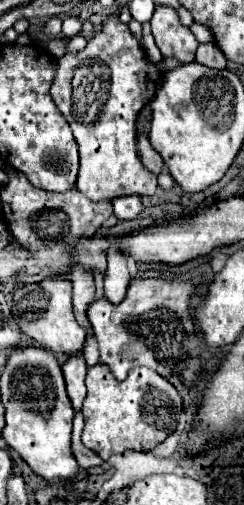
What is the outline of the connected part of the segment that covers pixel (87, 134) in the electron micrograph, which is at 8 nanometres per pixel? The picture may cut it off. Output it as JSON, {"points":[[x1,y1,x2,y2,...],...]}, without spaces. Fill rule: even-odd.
{"points":[[118,18,108,20,102,30,98,30,90,40,88,46,82,52,66,54,58,60,56,76,50,88,50,94,70,124,74,138,80,148,80,170,76,188,84,192,90,200,112,200,116,196,152,196,156,192,156,176,154,172,146,170,142,164,138,150,136,150,136,120,142,112,142,108,154,98,156,88,162,82,160,70,146,58,144,50,140,48,138,40,132,36,126,24,122,24]]}

